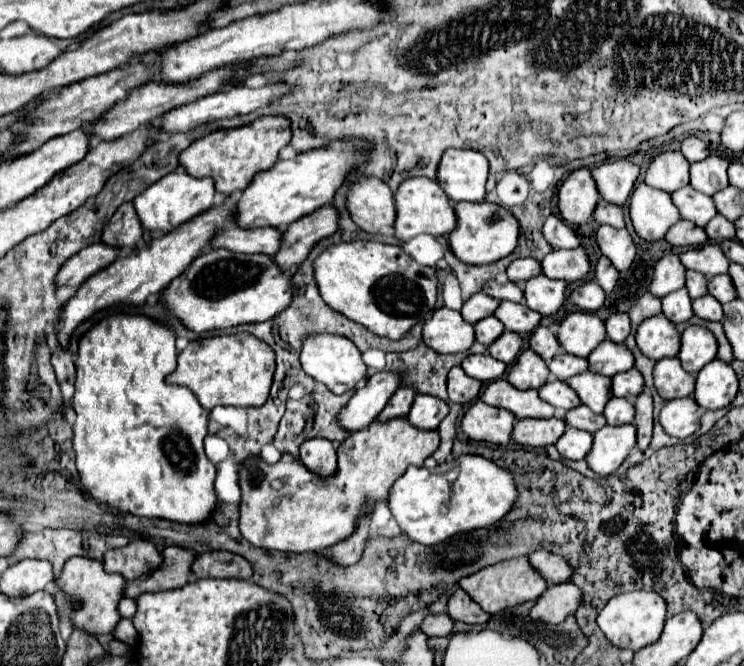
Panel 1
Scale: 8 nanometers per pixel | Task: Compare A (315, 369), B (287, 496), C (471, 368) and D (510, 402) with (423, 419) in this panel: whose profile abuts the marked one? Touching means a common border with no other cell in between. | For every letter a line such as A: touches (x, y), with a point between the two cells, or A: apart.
A: apart
B: touches (419, 427)
C: apart
D: apart

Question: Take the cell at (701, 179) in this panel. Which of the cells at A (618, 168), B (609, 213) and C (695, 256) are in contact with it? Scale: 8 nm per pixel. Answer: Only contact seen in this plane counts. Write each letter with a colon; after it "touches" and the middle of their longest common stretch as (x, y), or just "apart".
A: apart
B: apart
C: apart

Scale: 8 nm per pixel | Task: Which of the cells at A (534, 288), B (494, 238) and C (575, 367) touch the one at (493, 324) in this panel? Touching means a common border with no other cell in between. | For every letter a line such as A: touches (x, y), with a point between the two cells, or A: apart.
A: apart
B: apart
C: apart

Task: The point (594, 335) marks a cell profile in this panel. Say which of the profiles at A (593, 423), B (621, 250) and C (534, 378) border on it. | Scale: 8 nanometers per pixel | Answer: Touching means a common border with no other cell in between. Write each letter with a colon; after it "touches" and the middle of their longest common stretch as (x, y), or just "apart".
A: apart
B: apart
C: apart

